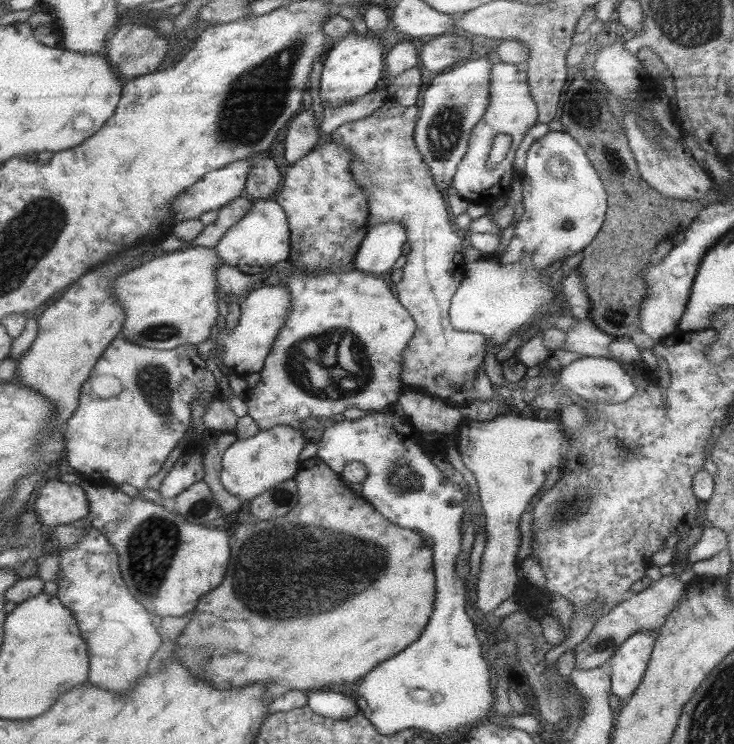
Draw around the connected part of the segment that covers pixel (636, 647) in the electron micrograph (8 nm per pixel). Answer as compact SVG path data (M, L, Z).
M654 633L632 634L610 660L611 691L621 700L629 699L640 686L655 644Z

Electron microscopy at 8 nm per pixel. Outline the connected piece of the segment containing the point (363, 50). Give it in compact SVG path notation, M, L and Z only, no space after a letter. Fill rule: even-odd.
M352 32L344 38L336 39L334 46L323 55L319 88L322 105L334 109L348 105L359 96L372 92L378 81L384 78L383 47L380 35L372 37Z

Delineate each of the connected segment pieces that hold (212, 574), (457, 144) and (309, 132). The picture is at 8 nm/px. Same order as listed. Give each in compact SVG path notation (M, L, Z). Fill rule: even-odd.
M81 478L80 486L84 488L90 506L84 522L100 529L100 532L106 534L110 543L114 545L119 556L118 566L122 579L132 596L139 600L140 605L144 606L148 613L160 617L181 617L191 614L198 605L200 597L208 595L220 586L225 578L231 553L226 532L214 526L186 521L180 513L166 510L160 501L148 501L129 496L113 485L100 485ZM114 520L118 520L116 528L108 528L108 524L112 524Z
M473 56L463 65L438 73L424 91L423 112L415 123L413 141L420 152L421 160L429 169L434 186L440 194L451 191L451 183L457 172L457 166L463 160L468 142L475 125L484 116L488 107L490 79L492 79L492 63L485 57Z
M312 110L301 111L287 124L286 138L284 138L284 156L289 165L298 163L312 148L323 140L320 130L314 126Z

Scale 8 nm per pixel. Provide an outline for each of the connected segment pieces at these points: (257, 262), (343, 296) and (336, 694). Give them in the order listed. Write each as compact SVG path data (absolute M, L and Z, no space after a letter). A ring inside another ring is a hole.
M273 198L255 199L252 208L236 224L228 228L228 231L220 238L219 244L214 247L223 262L233 266L247 275L268 274L271 267L284 265L290 258L290 230L288 219L284 209Z
M293 270L284 288L290 294L290 311L286 313L286 319L272 343L272 349L258 373L260 381L248 389L245 398L248 415L256 421L259 430L276 425L288 425L301 430L301 422L308 416L332 418L334 414L343 413L350 407L375 412L398 403L404 387L401 381L404 361L402 351L416 331L416 322L398 297L395 297L388 283L358 270L340 274L332 271L306 274ZM332 368L340 368L344 374L332 376Z
M326 689L307 692L307 705L315 713L335 719L352 717L357 712L354 694L348 695L341 691Z

